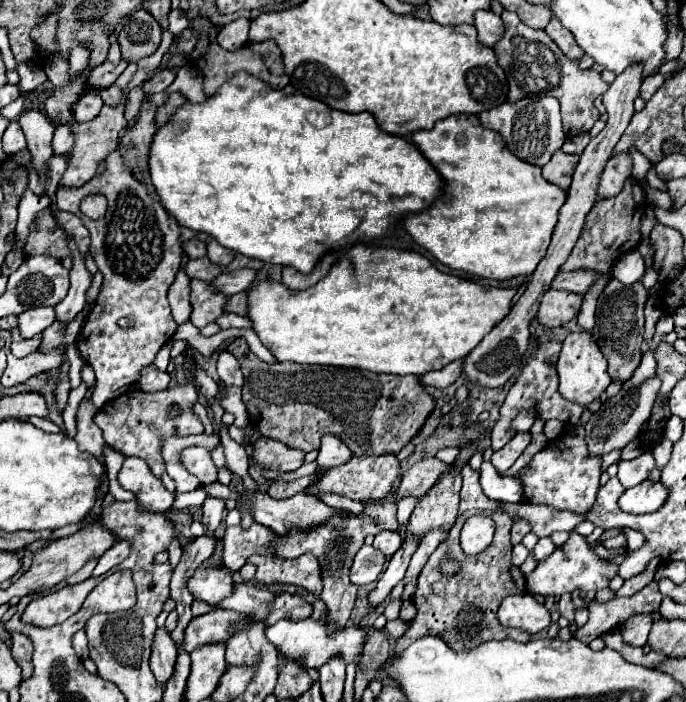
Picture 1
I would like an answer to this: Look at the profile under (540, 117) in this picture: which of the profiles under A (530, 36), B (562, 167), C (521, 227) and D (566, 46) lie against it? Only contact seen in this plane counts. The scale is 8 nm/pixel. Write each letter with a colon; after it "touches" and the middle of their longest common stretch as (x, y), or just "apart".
A: touches (550, 96)
B: touches (550, 157)
C: touches (505, 143)
D: apart

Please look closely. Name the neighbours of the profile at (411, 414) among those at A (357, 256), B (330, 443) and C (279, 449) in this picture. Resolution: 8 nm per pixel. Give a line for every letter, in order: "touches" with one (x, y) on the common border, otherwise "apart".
A: touches (348, 367)
B: touches (339, 439)
C: touches (284, 442)

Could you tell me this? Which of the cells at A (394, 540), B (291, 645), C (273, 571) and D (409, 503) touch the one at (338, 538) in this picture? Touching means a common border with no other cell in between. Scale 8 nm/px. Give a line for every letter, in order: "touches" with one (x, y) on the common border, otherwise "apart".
A: touches (386, 529)
B: touches (334, 631)
C: touches (317, 561)
D: touches (396, 514)

